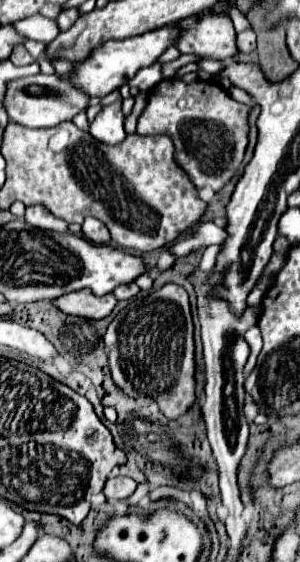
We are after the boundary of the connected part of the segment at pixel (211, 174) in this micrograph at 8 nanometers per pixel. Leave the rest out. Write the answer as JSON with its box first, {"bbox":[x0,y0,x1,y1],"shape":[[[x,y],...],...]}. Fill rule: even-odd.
{"bbox":[137,78,249,190],"shape":[[[171,78],[151,88],[147,106],[137,122],[137,134],[165,134],[175,142],[175,162],[189,176],[195,188],[213,186],[221,190],[235,174],[247,146],[249,106],[231,100],[215,82],[195,80],[185,84]]]}

